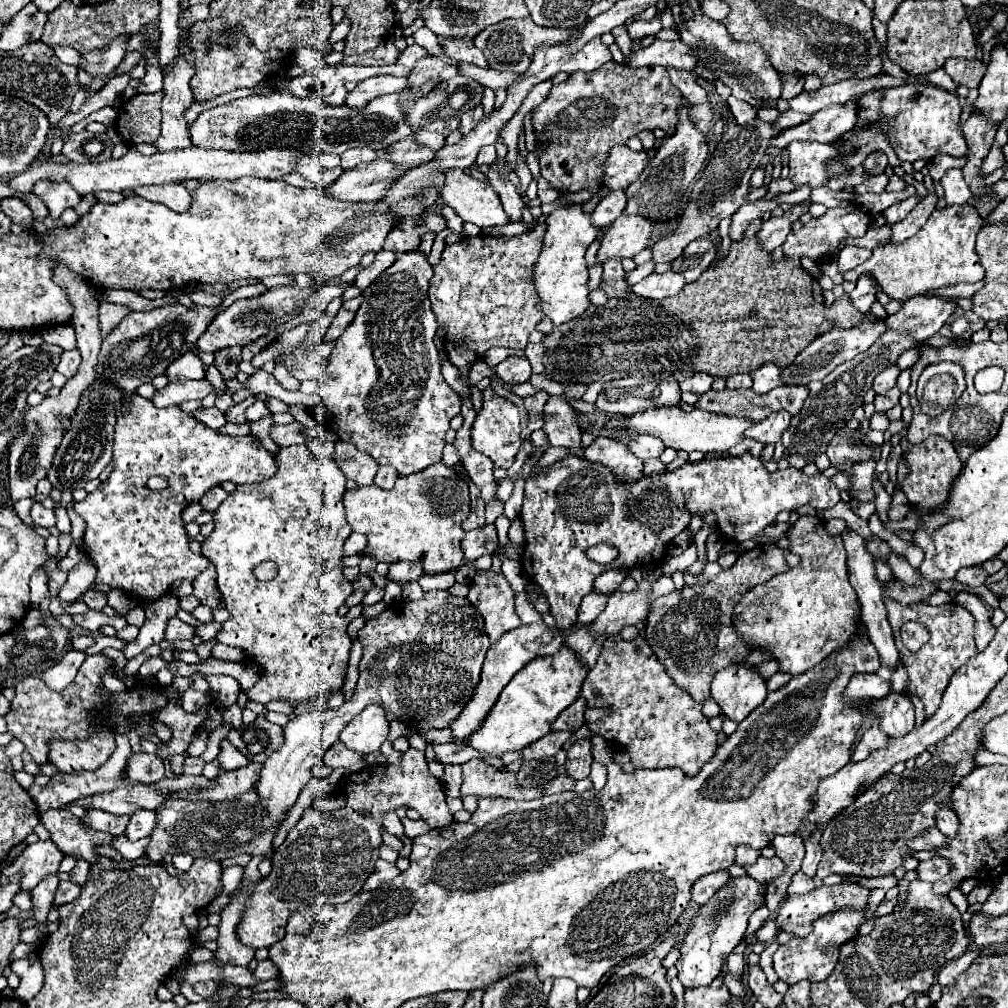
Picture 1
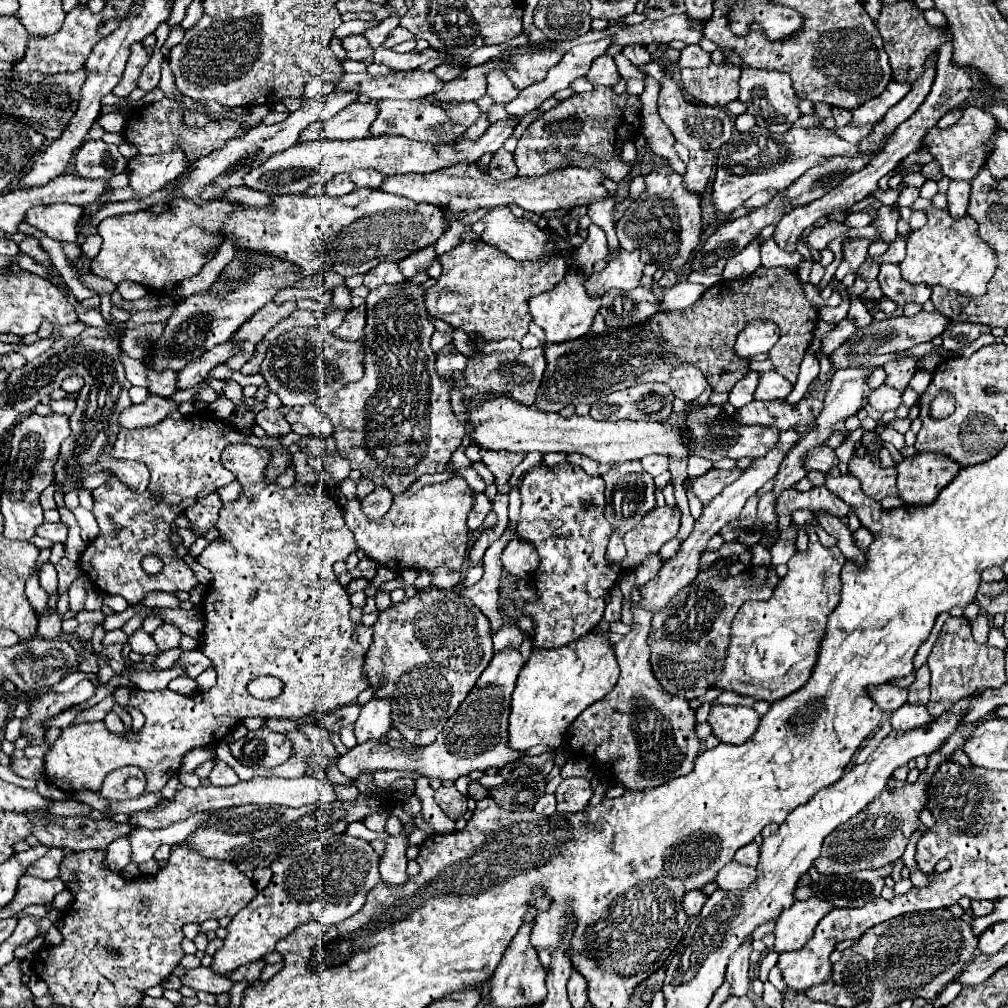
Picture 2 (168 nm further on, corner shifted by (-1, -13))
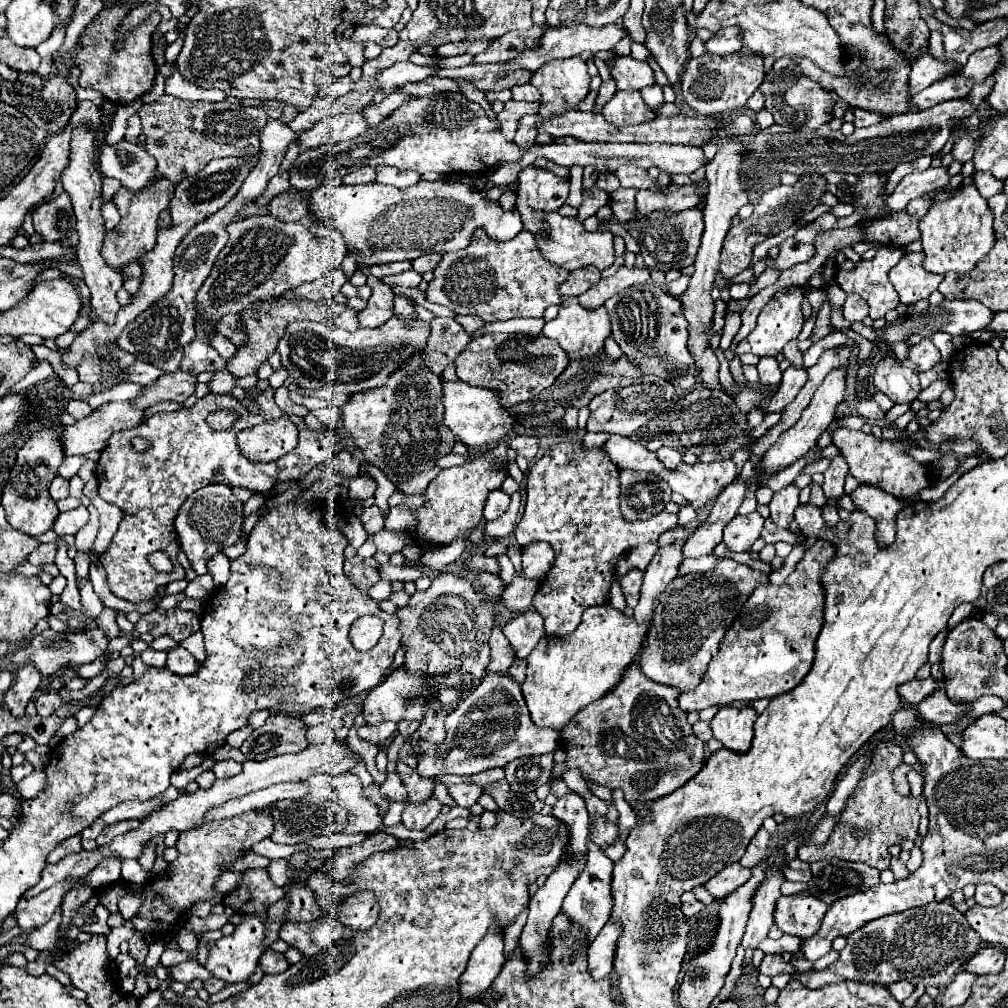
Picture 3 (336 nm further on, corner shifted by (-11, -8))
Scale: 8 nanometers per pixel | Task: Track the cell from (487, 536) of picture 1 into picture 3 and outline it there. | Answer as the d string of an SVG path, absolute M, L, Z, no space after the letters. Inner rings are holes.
M512 493L512 501L510 501L508 511L504 515L500 515L498 519L486 523L486 533L494 541L502 541L504 537L508 537L512 533L512 529L516 525L516 519L518 519L518 513L520 513L520 501L522 501L522 495L520 493Z

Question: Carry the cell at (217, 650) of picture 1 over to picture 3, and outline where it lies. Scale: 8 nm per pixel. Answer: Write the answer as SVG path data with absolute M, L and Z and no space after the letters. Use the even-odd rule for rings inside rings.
M176 647L176 649L168 651L166 667L168 667L168 671L172 671L176 675L190 675L198 669L198 661L184 647Z

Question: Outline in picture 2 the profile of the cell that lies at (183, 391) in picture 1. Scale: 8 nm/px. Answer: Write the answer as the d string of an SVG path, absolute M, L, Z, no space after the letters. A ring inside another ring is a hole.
M150 394L142 404L134 404L128 410L124 410L118 422L122 428L156 426L160 424L160 420L168 418L174 410L178 410L178 404L172 398Z

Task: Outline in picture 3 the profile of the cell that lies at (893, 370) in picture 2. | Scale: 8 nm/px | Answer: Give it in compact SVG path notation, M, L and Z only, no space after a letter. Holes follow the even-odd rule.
M922 339L918 345L910 347L908 359L918 365L918 371L926 371L940 361L940 351L932 343L932 339Z

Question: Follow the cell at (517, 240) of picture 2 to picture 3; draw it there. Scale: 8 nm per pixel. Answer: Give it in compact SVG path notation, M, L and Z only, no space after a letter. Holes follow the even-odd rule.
M546 213L546 223L550 225L550 237L548 239L536 237L536 243L542 251L542 255L548 261L556 263L558 267L574 271L574 269L594 265L602 271L614 263L614 247L612 247L612 233L610 231L590 233L584 229L584 225L576 217L562 217L560 213Z

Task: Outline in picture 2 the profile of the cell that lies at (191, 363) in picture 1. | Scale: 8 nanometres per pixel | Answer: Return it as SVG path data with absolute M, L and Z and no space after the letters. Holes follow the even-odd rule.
M164 370L164 372L148 372L148 380L150 380L150 394L160 394L160 396L172 396L178 388L176 388L176 376L178 372L172 370Z

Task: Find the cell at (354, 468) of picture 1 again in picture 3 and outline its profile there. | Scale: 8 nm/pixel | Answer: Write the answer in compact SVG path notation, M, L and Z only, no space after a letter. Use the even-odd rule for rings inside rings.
M358 475L348 485L348 497L356 499L356 501L364 501L364 499L372 497L374 491L376 491L376 483L372 479L368 479L366 475Z

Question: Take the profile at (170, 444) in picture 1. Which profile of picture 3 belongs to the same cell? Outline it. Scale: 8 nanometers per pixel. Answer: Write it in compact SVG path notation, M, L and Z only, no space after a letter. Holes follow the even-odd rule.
M252 387L246 391L248 399L256 401L260 407L258 413L250 413L250 409L232 395L218 395L208 393L206 397L198 399L194 407L190 409L178 409L170 413L156 413L148 421L140 423L140 427L132 427L126 431L116 431L108 447L102 451L98 465L96 465L96 477L98 477L98 491L100 497L108 503L114 503L122 509L124 517L120 521L120 527L104 555L100 555L100 563L106 571L106 583L114 595L120 599L140 603L156 595L156 589L160 585L168 585L176 579L184 579L184 569L178 563L176 555L180 551L180 543L174 531L174 519L178 515L180 505L186 501L190 493L194 493L200 487L222 483L228 487L246 487L254 493L268 493L276 483L280 481L298 481L306 473L310 473L314 467L320 467L322 463L336 457L340 447L340 435L336 429L320 429L312 431L304 425L302 417L290 415L290 421L298 427L298 445L292 453L286 453L282 459L270 461L270 463L254 463L240 455L236 435L240 429L252 427L256 423L278 419L284 413L274 403L274 389L268 387L264 391ZM216 409L234 409L242 417L240 421L228 429L228 431L214 431L206 423L206 415L214 413ZM144 437L152 443L152 447L146 453L134 453L130 439ZM154 551L164 551L172 563L174 569L170 573L156 571L148 563L148 555Z

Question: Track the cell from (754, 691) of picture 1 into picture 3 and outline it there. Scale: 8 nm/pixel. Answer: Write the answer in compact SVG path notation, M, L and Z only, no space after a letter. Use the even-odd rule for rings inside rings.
M722 707L710 721L714 739L718 739L726 749L734 753L746 753L754 739L756 717L758 715L752 707Z

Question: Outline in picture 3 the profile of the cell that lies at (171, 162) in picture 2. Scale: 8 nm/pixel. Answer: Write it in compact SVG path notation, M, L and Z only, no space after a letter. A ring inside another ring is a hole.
M164 177L158 179L158 183L138 191L136 195L130 195L130 191L126 187L120 187L118 193L114 195L114 205L120 211L120 221L118 225L106 233L104 245L102 245L102 257L106 259L106 263L110 267L114 267L114 271L122 271L122 267L130 265L130 263L140 263L142 255L146 255L146 251L154 249L156 243L156 233L158 233L158 213L162 209L168 209L168 203L174 195L174 185L168 183Z

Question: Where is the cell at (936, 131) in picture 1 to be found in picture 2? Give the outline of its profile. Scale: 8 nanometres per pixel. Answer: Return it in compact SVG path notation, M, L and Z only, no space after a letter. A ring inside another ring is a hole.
M966 106L962 118L954 126L944 128L944 130L938 126L928 128L922 144L932 154L932 158L936 162L940 162L944 176L948 176L952 180L972 180L976 176L976 172L982 168L982 164L986 162L984 142L994 134L996 126L998 126L996 120L988 112L984 112L976 106Z

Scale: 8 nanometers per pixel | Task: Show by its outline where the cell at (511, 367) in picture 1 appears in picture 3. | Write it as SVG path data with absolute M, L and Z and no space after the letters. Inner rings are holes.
M492 333L470 341L466 345L466 351L462 351L462 355L458 355L458 361L454 361L454 367L460 381L492 389L502 395L500 403L504 403L504 407L512 407L516 403L532 399L542 389L550 387L558 379L558 375L562 375L568 363L570 359L564 349L542 333L536 339L530 339L528 335L506 337L504 333ZM550 361L554 363L554 369L548 365Z

